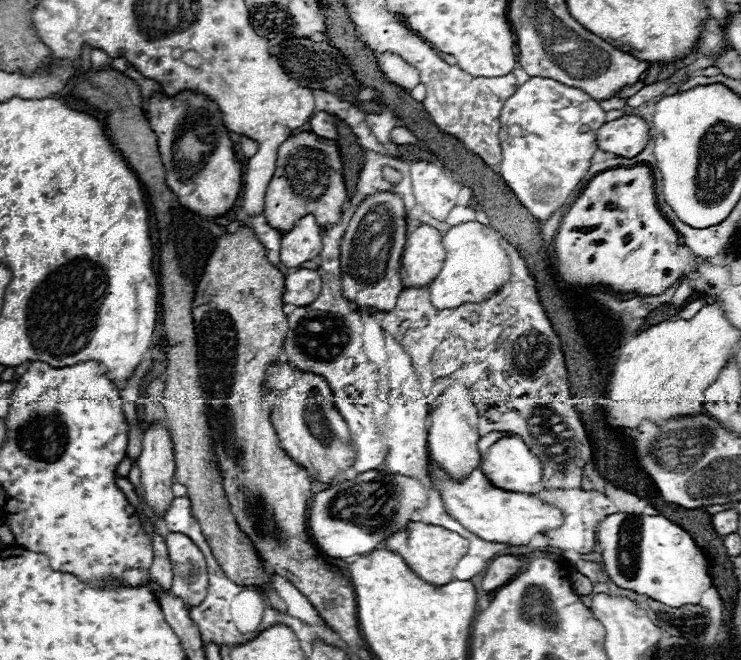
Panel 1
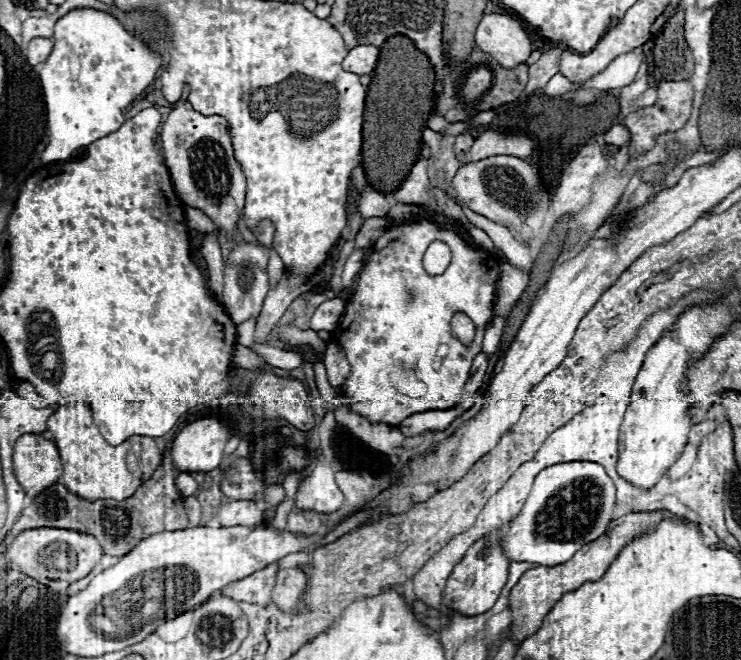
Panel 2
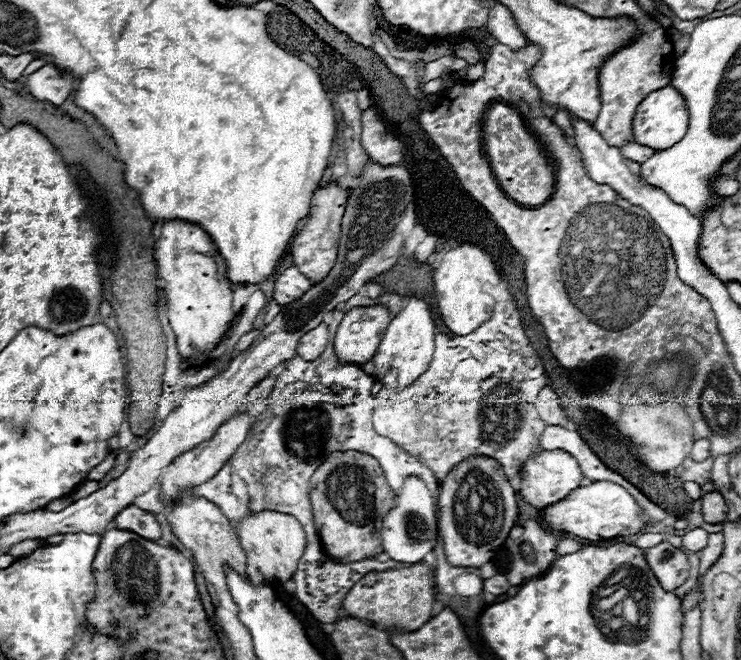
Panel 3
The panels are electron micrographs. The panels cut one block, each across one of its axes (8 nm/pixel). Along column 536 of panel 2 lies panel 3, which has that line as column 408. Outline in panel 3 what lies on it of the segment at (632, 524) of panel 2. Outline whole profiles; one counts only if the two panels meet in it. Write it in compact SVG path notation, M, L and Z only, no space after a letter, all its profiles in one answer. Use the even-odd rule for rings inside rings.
M420 562L408 568L392 568L384 572L366 574L346 594L342 610L348 616L366 620L376 626L386 626L386 628L398 626L406 630L418 630L422 624L430 620L434 600L436 600L436 592L430 578L430 566Z

